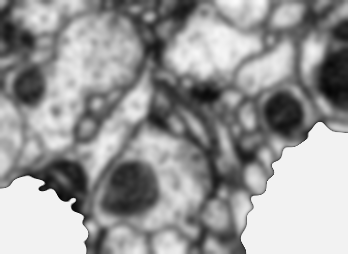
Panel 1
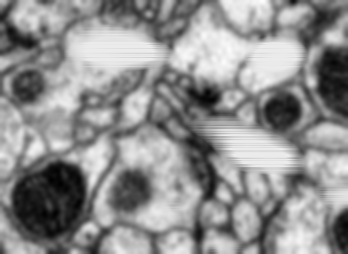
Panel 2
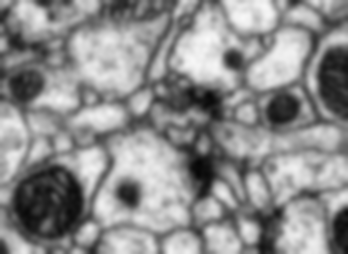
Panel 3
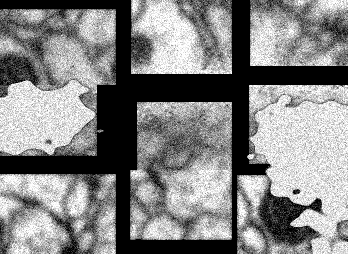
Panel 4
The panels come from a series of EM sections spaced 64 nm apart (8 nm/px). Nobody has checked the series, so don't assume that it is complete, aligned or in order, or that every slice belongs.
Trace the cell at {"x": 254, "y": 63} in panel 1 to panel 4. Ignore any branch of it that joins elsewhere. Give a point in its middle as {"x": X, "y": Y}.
{"x": 73, "y": 74}

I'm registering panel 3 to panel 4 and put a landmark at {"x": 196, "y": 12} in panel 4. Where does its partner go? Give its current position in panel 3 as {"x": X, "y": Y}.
{"x": 177, "y": 24}

